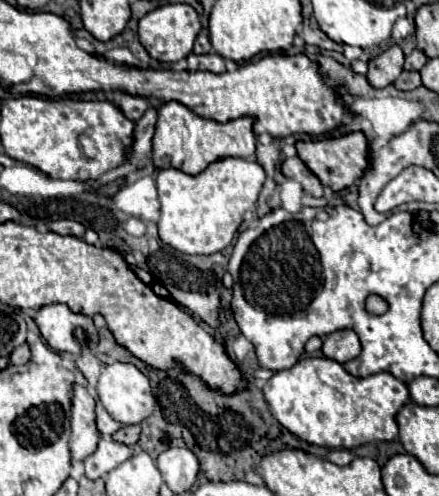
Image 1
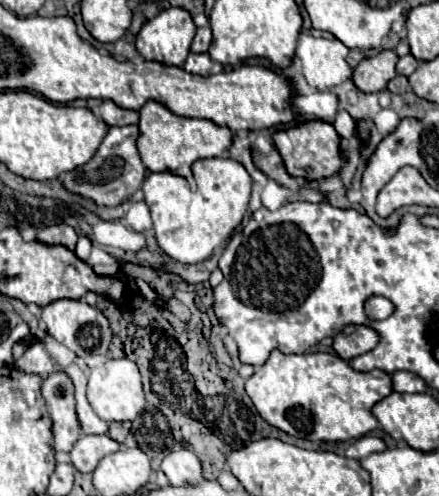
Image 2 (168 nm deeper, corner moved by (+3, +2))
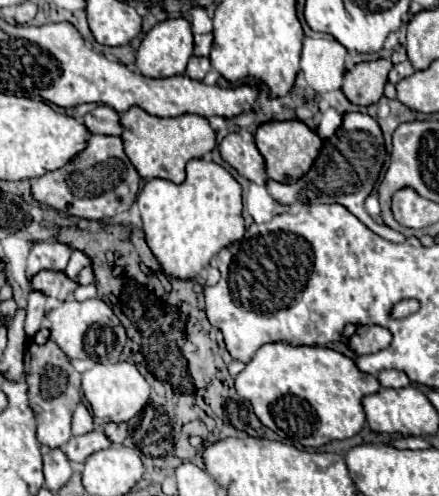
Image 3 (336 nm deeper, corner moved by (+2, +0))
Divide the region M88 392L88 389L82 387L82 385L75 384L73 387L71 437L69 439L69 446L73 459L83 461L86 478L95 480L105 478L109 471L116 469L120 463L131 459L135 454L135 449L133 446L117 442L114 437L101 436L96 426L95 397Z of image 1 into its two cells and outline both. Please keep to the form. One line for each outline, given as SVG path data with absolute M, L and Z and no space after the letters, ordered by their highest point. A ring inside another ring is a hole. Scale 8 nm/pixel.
M73 387L70 451L75 460L83 461L96 451L102 438L96 426L96 401L86 387Z
M103 436L97 444L96 451L84 459L85 476L87 479L95 480L105 478L112 471L128 461L135 454L133 446L117 442L114 437Z

